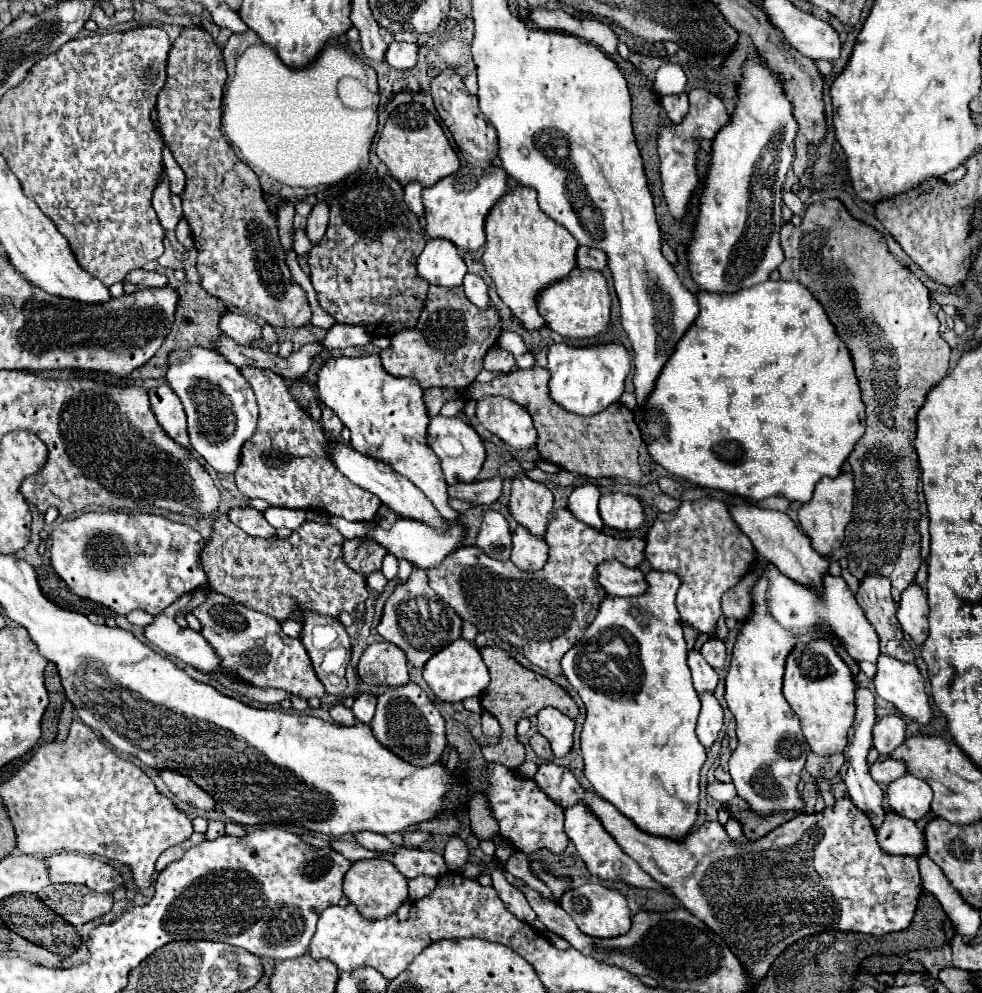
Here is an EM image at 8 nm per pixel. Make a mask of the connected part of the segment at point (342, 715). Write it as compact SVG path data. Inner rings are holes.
M334 705L334 707L330 709L330 717L332 717L338 725L346 725L346 727L350 727L350 725L354 725L354 723L356 723L356 719L354 719L352 711L350 711L350 709L346 709L344 705Z

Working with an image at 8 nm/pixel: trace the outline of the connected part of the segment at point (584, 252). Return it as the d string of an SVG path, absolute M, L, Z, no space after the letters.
M578 247L578 251L576 251L576 265L580 269L596 269L596 271L602 271L606 267L606 255L600 249Z

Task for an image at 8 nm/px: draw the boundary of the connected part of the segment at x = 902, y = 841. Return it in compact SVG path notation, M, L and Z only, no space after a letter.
M886 813L882 829L878 831L878 843L890 855L920 857L925 853L924 833L914 821L898 813Z

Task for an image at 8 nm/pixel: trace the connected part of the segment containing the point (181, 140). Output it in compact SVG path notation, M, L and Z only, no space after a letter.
M184 27L170 49L168 81L160 91L156 105L164 143L186 175L186 187L180 197L184 203L184 219L190 225L194 247L198 251L196 269L200 275L200 287L212 297L222 299L236 309L266 319L270 325L302 327L310 321L312 309L306 301L306 293L290 275L278 237L276 219L264 201L264 193L258 185L256 173L234 155L232 147L220 131L222 87L226 83L226 77L228 75L224 69L224 57L212 35L202 27Z

